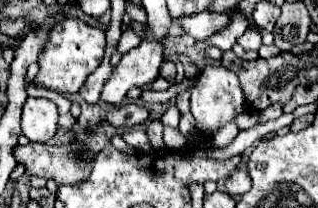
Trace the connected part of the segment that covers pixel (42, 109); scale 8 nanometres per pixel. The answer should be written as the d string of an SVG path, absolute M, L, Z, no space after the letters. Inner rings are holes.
M29 97L23 107L23 135L33 143L47 143L57 133L57 105L43 97Z

